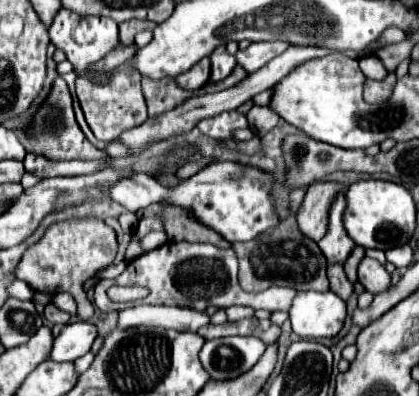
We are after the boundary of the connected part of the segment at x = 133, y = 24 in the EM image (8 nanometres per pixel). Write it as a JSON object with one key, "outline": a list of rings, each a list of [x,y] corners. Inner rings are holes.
{"outline":[[[128,20],[120,24],[120,42],[122,44],[132,44],[136,32],[140,30],[152,30],[156,24],[148,22],[148,20]]]}

